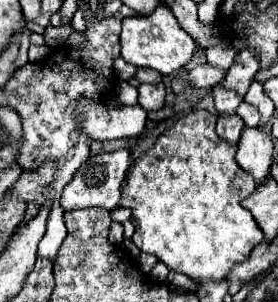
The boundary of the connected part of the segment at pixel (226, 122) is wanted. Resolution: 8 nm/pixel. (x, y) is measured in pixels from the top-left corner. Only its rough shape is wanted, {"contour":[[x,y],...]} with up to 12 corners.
{"contour":[[238,115],[218,117],[216,133],[236,145],[244,131]]}

